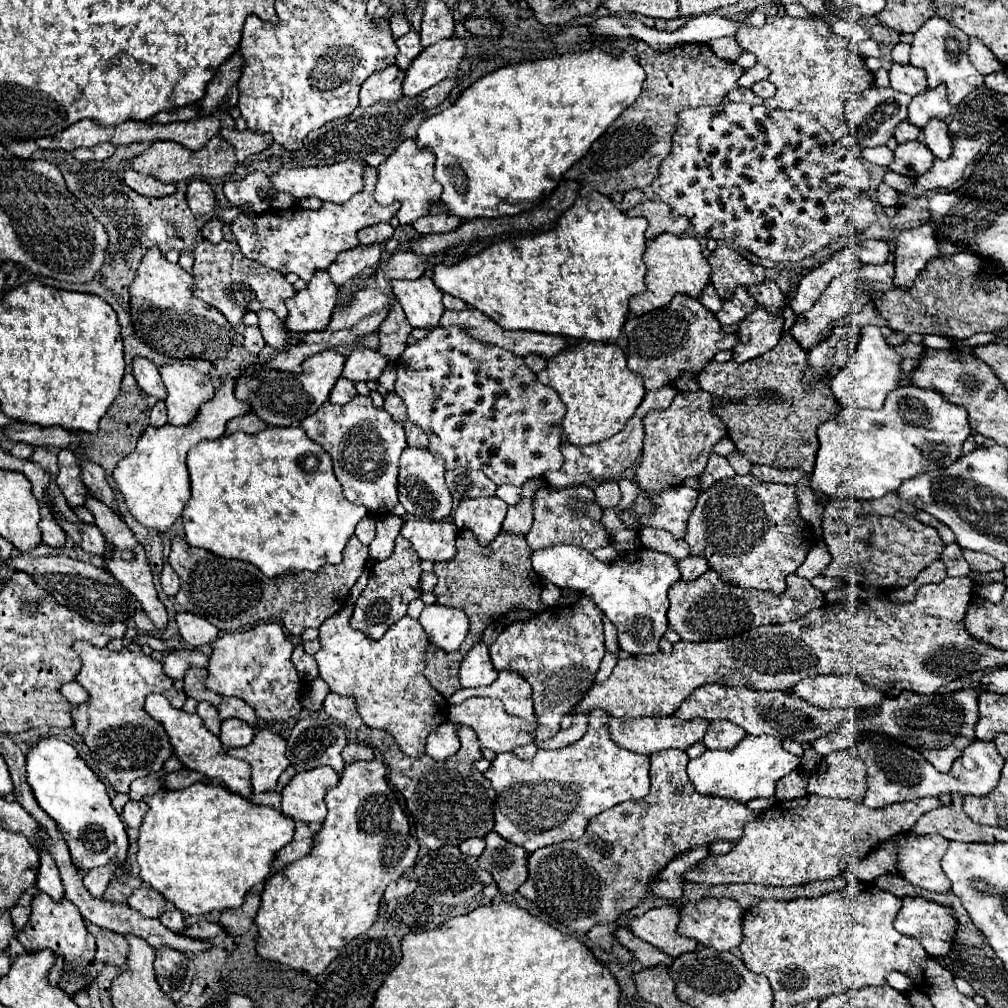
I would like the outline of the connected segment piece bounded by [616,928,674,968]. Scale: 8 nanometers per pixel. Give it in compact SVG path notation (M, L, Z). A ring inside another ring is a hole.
M618 928L616 932L618 940L634 954L634 958L638 958L638 962L644 966L644 968L652 968L652 966L670 966L674 962L674 958L670 958L668 954L660 952L658 948L654 948L652 944L640 940L638 936L634 936L630 930L626 928Z

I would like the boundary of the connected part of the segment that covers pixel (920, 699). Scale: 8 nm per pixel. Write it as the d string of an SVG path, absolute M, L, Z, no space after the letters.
M964 688L964 690L958 690L954 694L932 694L932 696L922 696L922 694L914 694L914 692L902 692L898 698L886 698L880 706L874 706L870 710L874 710L876 714L872 718L862 718L862 720L850 720L850 722L842 722L838 726L836 732L824 736L824 738L818 738L816 742L812 742L812 746L816 748L816 752L820 756L826 756L828 752L836 752L836 750L846 750L854 744L854 740L862 734L862 732L868 732L868 730L880 730L880 732L886 732L890 734L892 738L912 746L914 750L918 750L920 754L924 754L924 758L928 762L932 762L936 766L936 770L940 772L950 772L954 760L962 754L962 750L972 744L976 740L974 736L974 726L978 722L978 694L982 690L980 688Z

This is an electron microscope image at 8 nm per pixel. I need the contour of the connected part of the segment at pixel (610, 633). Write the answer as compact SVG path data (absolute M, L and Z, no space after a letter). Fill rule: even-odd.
M604 616L604 630L606 630L606 650L612 654L618 654L618 640L616 640L616 628L614 624Z

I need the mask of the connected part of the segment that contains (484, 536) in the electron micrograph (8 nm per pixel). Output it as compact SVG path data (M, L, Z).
M496 496L470 498L460 502L454 510L454 524L460 530L474 532L478 544L492 544L492 540L500 534L506 510L506 502Z

